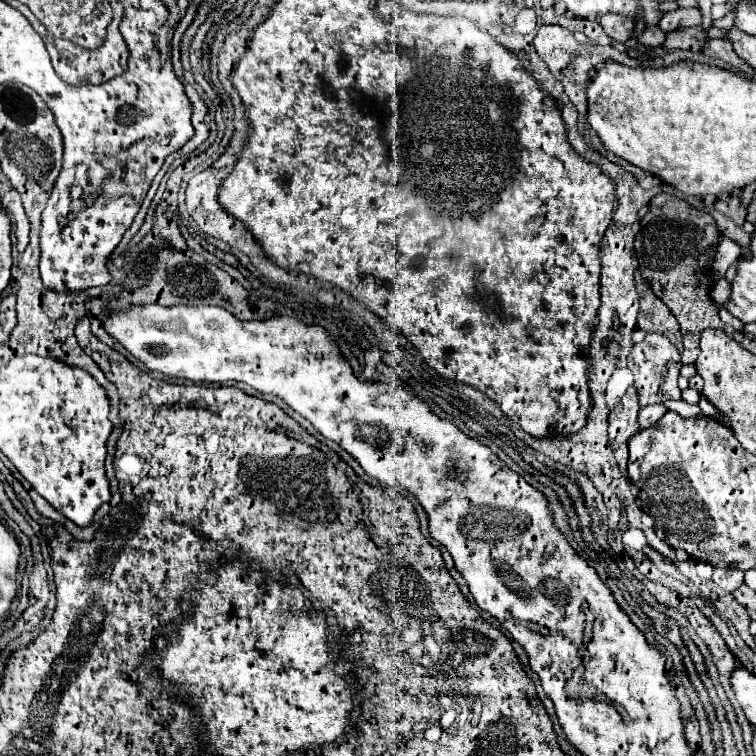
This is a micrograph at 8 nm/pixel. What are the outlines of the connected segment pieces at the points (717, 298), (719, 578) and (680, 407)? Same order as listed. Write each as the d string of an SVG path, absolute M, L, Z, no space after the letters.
M722 278L722 280L716 282L716 286L712 288L712 298L720 306L724 306L730 300L730 282L726 278Z
M714 568L712 580L714 580L720 588L724 588L724 590L728 590L728 592L734 592L738 586L742 586L742 582L744 582L744 572L742 572L742 570L732 570L732 568Z
M678 400L678 402L666 402L668 410L684 416L684 418L692 418L692 416L702 416L702 410L700 406L694 406L694 404L688 404L684 400Z

